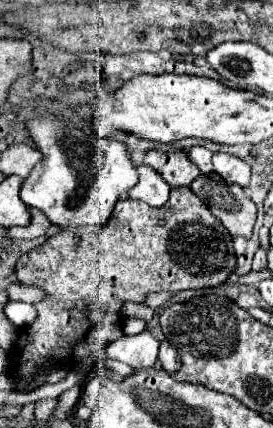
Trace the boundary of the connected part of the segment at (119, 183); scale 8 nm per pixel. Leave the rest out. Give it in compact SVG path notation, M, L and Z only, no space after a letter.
M50 114L32 118L28 130L34 146L44 158L24 180L20 190L22 202L44 212L50 224L60 228L108 224L116 200L138 182L128 148L118 140L106 140L94 132L66 130L62 128L62 120L56 120Z

